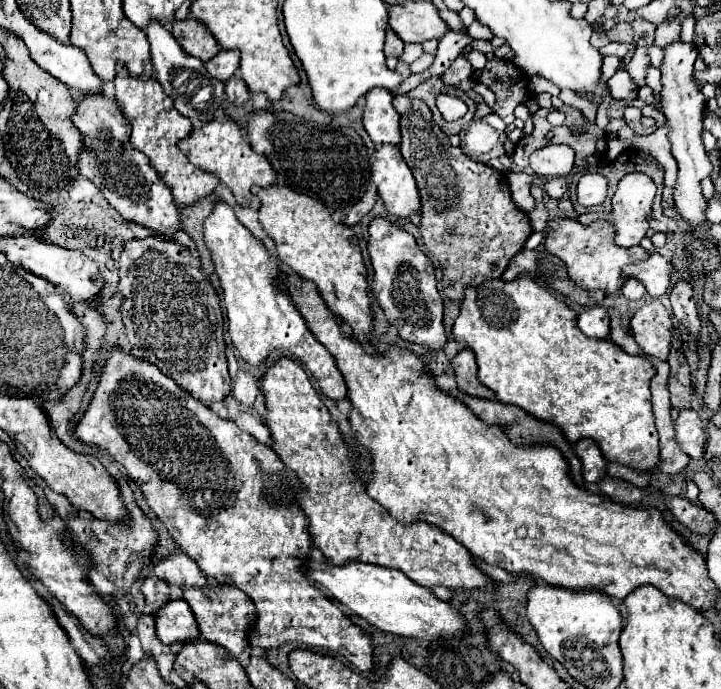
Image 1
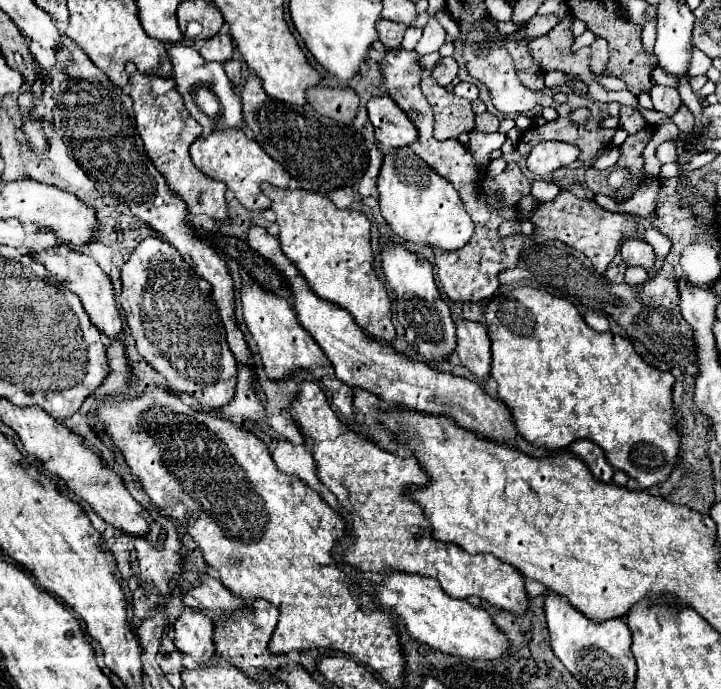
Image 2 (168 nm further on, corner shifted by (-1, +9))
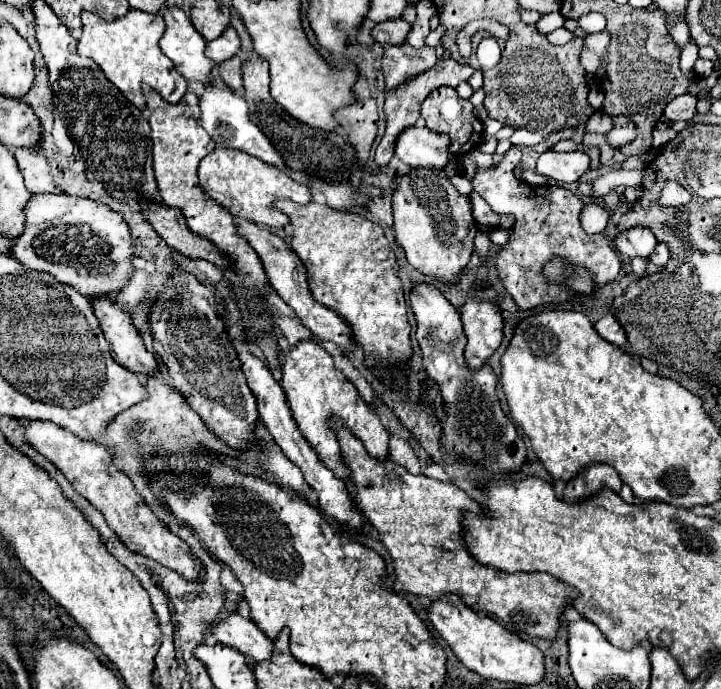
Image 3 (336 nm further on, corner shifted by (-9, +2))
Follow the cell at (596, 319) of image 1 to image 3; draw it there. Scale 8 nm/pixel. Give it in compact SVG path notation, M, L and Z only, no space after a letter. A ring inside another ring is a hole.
M612 315L602 317L594 327L600 333L600 337L606 339L608 343L618 345L618 347L626 347L626 333L624 333L624 329L618 325L618 321Z

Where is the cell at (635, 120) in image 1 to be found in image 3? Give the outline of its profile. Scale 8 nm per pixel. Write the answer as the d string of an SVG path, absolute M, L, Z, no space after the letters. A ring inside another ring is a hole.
M618 115L614 117L614 129L606 137L608 137L608 143L612 143L612 147L618 149L636 139L636 125L628 117Z

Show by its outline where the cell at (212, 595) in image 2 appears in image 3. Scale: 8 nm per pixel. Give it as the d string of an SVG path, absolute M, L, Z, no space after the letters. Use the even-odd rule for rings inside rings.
M232 611L226 619L214 623L212 635L216 641L242 651L246 657L252 659L252 663L268 659L274 647L264 631L250 617L242 617L240 611Z

